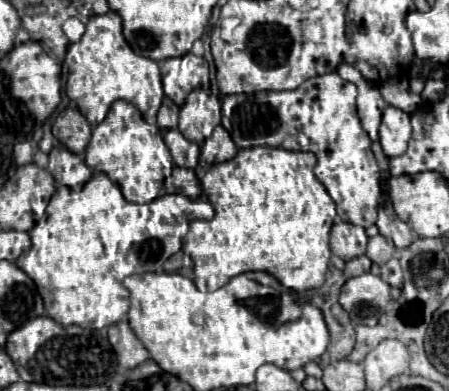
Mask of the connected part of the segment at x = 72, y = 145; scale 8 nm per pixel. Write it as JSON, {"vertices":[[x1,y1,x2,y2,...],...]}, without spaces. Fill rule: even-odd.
{"vertices":[[65,108,55,118,53,136,71,152,83,156,91,138,91,124,77,108]]}

